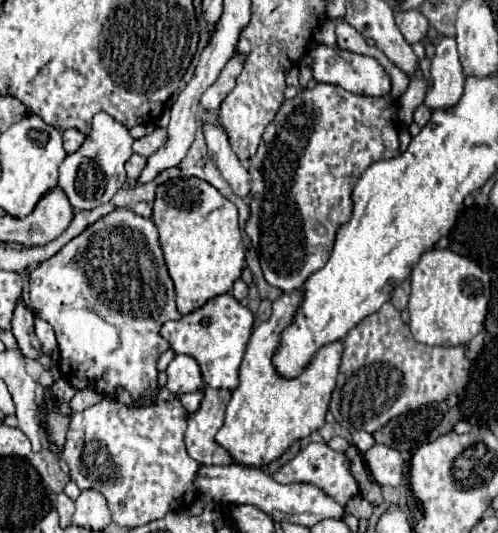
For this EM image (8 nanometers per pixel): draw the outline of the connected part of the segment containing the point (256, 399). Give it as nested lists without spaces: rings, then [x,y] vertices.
[[[302,288],[294,292],[282,292],[282,296],[272,304],[270,318],[260,322],[260,326],[254,328],[248,340],[246,354],[240,366],[240,386],[232,390],[232,398],[226,408],[224,426],[216,434],[216,442],[222,444],[238,464],[254,466],[254,468],[262,464],[270,464],[294,440],[306,438],[308,434],[324,426],[330,394],[336,386],[344,340],[336,340],[318,348],[312,362],[296,378],[280,376],[272,362],[274,352],[280,346],[282,330],[294,320],[302,300],[304,300]]]

